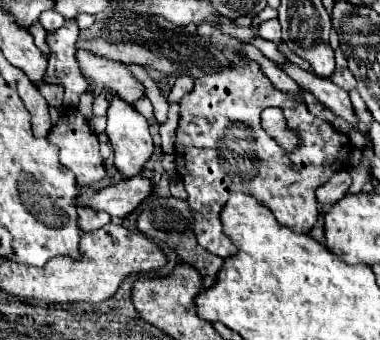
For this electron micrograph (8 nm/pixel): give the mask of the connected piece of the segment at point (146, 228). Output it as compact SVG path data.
M153 196L153 198L147 198L143 202L141 214L135 220L135 226L137 226L137 230L141 234L165 242L169 248L173 248L181 256L183 262L187 262L193 268L197 268L201 278L203 278L203 288L209 288L215 282L215 276L217 276L217 270L223 264L223 258L217 258L215 254L209 254L203 246L197 244L197 238L193 234L193 212L191 212L187 200L181 200L181 198L175 198L175 196L169 196L169 198Z

